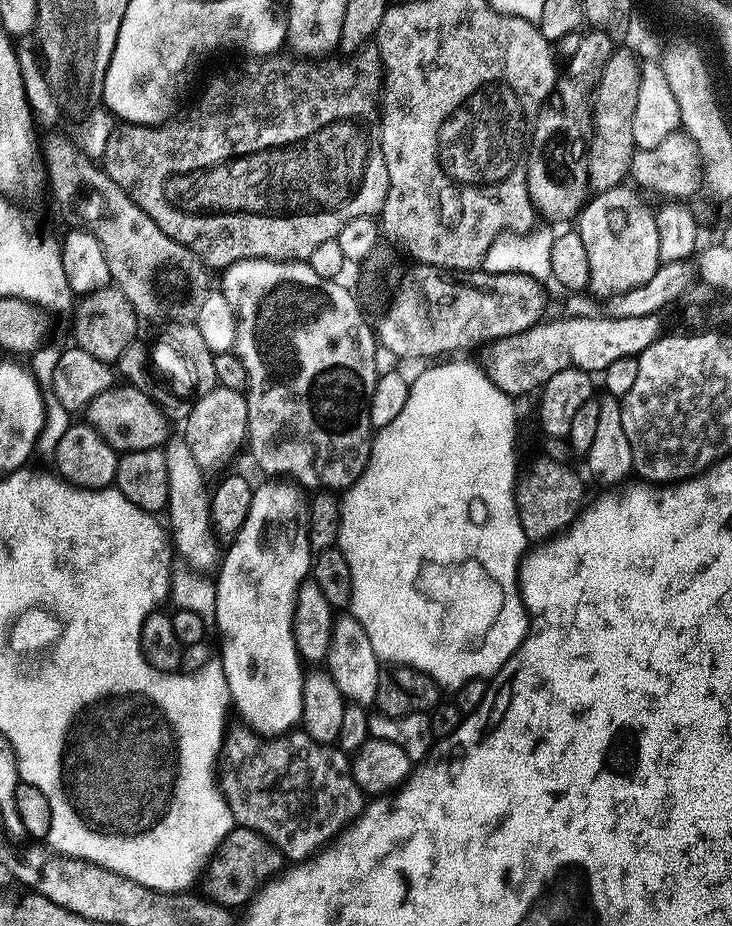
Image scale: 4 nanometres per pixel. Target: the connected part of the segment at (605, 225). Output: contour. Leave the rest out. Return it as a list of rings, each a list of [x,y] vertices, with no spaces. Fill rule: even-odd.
[[[627,186],[597,192],[580,210],[578,231],[586,246],[590,266],[587,291],[615,298],[642,287],[654,277],[662,261],[658,254],[658,226],[655,215],[636,201]]]

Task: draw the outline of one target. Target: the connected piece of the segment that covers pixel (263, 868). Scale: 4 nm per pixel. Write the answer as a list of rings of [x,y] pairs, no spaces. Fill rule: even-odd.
[[[234,826],[228,831],[216,851],[208,857],[202,868],[203,895],[214,904],[222,904],[229,910],[247,905],[266,881],[275,877],[282,868],[282,857],[265,836],[249,828]]]

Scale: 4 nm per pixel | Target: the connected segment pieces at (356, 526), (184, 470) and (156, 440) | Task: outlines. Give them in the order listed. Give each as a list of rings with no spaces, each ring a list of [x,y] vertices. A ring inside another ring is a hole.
[[[444,362],[433,363],[436,364],[433,368],[426,369],[417,380],[411,381],[402,414],[398,414],[398,418],[394,418],[390,426],[375,433],[376,440],[371,441],[372,452],[368,455],[362,474],[342,496],[338,547],[346,562],[350,562],[351,615],[356,616],[362,622],[366,634],[370,634],[370,646],[374,646],[377,658],[392,666],[404,664],[408,668],[416,668],[436,681],[441,689],[455,690],[471,680],[489,678],[492,675],[495,677],[520,647],[530,621],[524,611],[524,602],[520,599],[518,579],[520,562],[526,552],[526,537],[516,509],[518,467],[516,468],[516,408],[512,405],[515,404],[513,397],[507,396],[488,377],[483,367],[440,363]]]
[[[173,435],[163,445],[163,450],[168,471],[166,517],[168,516],[167,523],[170,525],[170,536],[174,541],[175,551],[184,555],[183,563],[187,567],[205,574],[215,573],[218,568],[218,544],[212,535],[212,523],[208,518],[210,492],[207,487],[204,489],[204,480],[200,474],[202,466],[196,461],[194,454],[190,454],[190,446],[185,442],[183,435]]]
[[[113,386],[89,400],[86,407],[86,422],[102,438],[115,448],[117,453],[123,454],[146,448],[159,448],[169,439],[168,427],[170,421],[163,410],[148,397],[148,393],[141,387]]]

